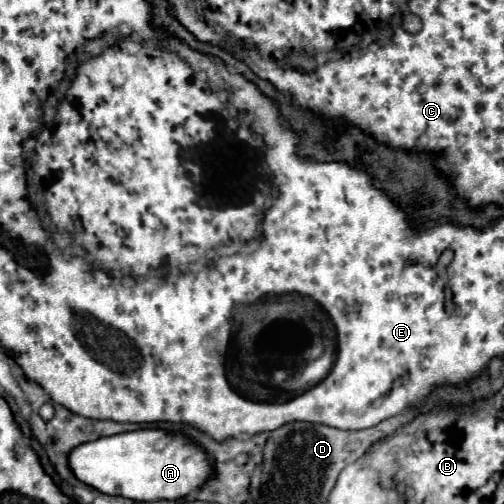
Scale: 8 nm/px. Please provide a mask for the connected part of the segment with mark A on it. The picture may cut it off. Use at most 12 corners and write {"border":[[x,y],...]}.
{"border":[[162,429],[82,443],[78,481],[132,501],[182,499],[212,475]]}

